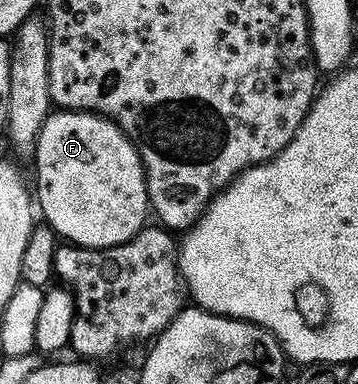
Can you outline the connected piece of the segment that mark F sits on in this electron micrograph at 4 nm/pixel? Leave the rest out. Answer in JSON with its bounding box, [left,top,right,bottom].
[33,109,149,250]

